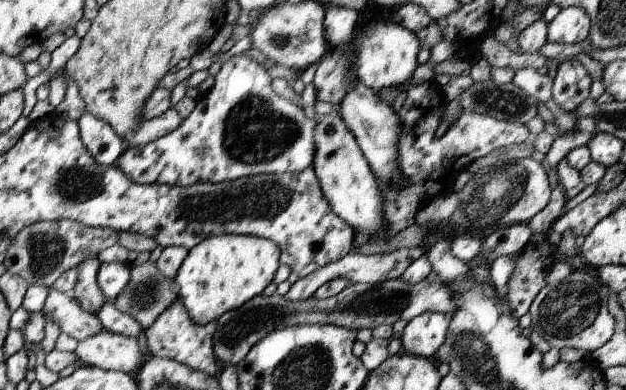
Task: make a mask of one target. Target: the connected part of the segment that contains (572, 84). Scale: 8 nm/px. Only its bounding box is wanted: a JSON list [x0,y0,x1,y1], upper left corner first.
[552,58,593,113]

